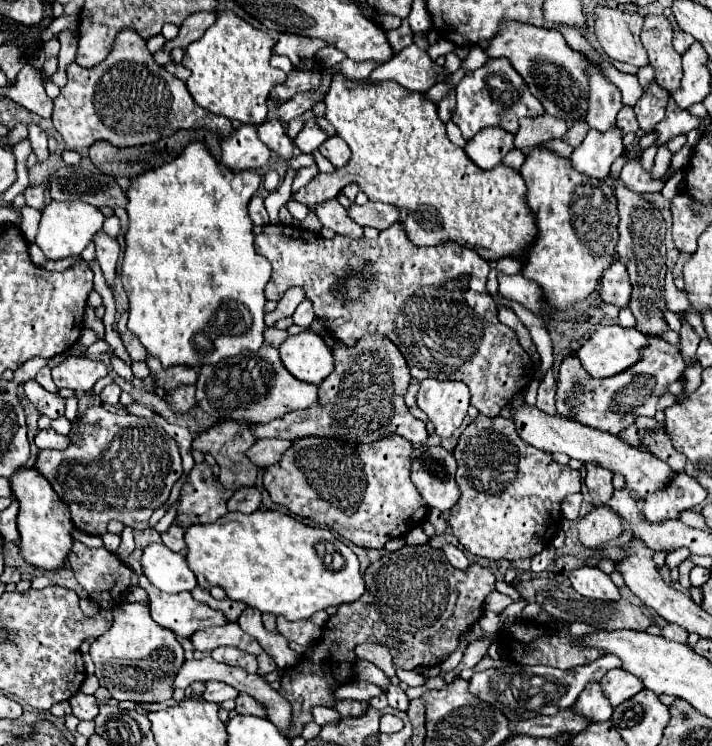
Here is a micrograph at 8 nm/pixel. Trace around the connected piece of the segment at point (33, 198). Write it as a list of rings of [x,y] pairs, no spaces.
[[[47,183],[43,185],[37,185],[37,187],[27,187],[23,191],[23,197],[25,197],[25,203],[33,209],[43,209],[43,191],[47,189]]]

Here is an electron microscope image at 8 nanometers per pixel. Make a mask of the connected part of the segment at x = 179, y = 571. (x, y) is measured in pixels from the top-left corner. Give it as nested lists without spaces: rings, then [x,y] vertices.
[[[151,543],[141,555],[143,575],[165,593],[191,591],[197,581],[181,553],[173,553],[163,543]]]

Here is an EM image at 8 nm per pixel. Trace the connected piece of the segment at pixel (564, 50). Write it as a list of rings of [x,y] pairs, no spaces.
[[[501,21],[497,35],[487,47],[483,47],[483,51],[489,55],[489,59],[505,57],[529,85],[529,91],[541,101],[545,113],[561,117],[569,125],[585,117],[589,95],[589,83],[583,73],[585,59],[581,53],[573,53],[557,29],[533,27],[519,21]]]

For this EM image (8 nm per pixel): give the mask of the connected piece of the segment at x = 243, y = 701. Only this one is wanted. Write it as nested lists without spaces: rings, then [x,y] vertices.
[[[239,693],[239,697],[235,701],[237,701],[235,711],[239,715],[259,715],[259,717],[265,717],[265,707],[263,705],[249,705],[249,695]]]

